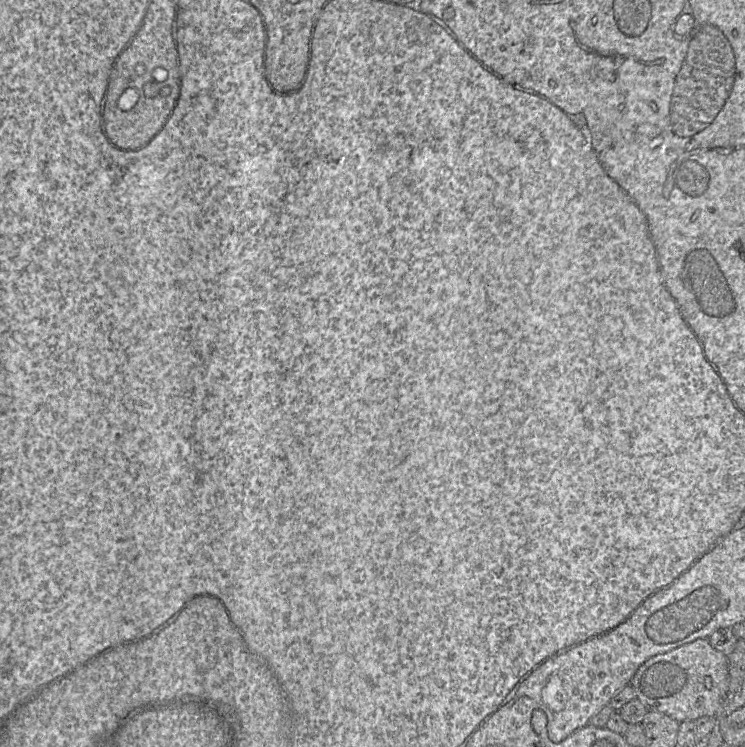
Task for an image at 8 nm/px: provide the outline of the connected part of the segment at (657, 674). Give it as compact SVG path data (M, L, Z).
M696 639L691 643L646 660L632 677L630 685L636 692L636 698L649 710L663 713L680 723L686 720L695 721L703 716L721 718L728 682L728 657L715 650L708 639Z

